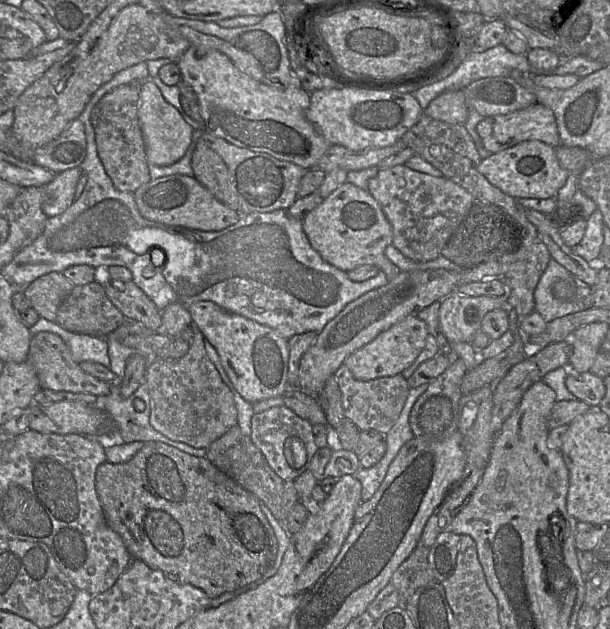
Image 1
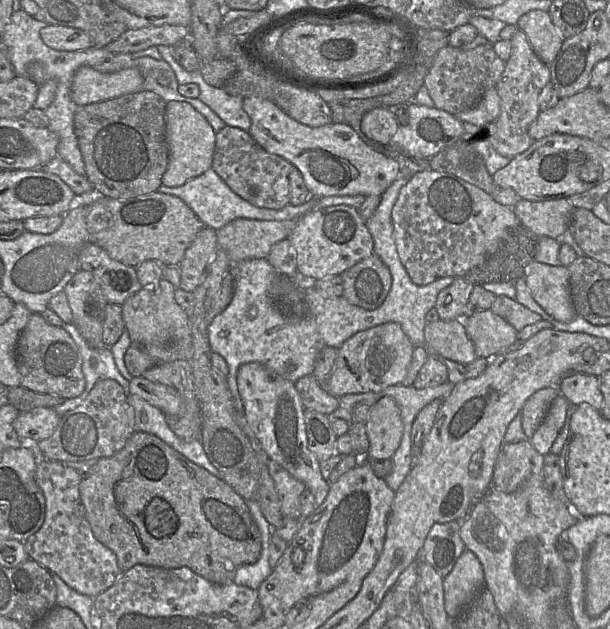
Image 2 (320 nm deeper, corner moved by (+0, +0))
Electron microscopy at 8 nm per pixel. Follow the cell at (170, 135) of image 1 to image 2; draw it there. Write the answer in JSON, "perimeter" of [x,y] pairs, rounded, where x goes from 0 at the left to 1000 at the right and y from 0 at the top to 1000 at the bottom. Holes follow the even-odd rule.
{"perimeter":[[[305,162],[272,164],[272,226],[277,242],[274,269],[266,281],[272,297],[290,297],[348,266],[354,210],[341,192]]]}

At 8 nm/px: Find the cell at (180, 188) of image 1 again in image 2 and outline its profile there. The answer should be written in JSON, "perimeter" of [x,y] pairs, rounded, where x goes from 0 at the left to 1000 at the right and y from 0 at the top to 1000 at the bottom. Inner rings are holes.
{"perimeter":[[[261,304],[213,316],[184,316],[167,312],[151,315],[152,321],[141,328],[139,347],[148,385],[170,396],[184,412],[220,426],[241,413],[257,415],[269,424],[290,424],[311,386],[331,362],[338,361],[300,318]]]}

